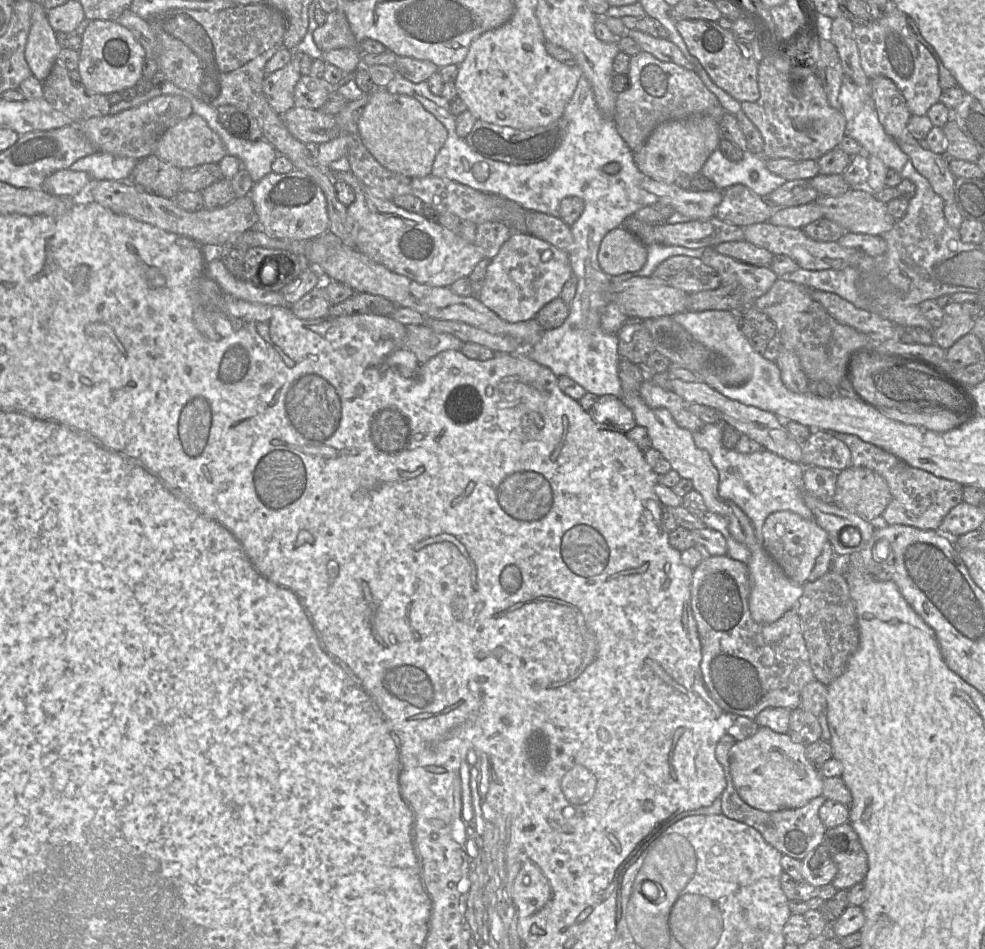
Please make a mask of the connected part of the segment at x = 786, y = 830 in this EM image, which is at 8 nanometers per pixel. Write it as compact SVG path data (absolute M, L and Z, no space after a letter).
M726 733L719 739L715 749L715 756L723 768L726 780L726 787L721 794L722 814L755 828L767 843L782 854L802 860L824 841L827 828L819 817L819 808L825 802L825 797L820 795L802 807L777 811L762 811L748 805L738 795L730 772L729 752L735 742Z

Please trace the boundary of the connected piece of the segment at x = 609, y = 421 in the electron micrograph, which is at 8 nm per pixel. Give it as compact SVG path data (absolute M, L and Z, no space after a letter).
M613 395L600 396L589 413L598 426L608 430L626 434L637 425L630 408Z

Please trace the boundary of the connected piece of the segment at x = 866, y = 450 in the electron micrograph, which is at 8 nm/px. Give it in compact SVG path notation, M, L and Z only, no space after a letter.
M830 433L849 448L852 467L872 470L887 482L892 499L881 516L880 524L906 525L921 530L937 531L949 511L963 501L964 486L960 483L911 467L895 455L861 440L856 435Z

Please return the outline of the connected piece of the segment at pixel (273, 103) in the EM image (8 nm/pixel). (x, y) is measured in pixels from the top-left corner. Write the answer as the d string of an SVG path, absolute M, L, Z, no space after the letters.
M291 61L283 68L265 76L263 92L273 110L283 115L294 105L294 88L301 78L299 68Z

